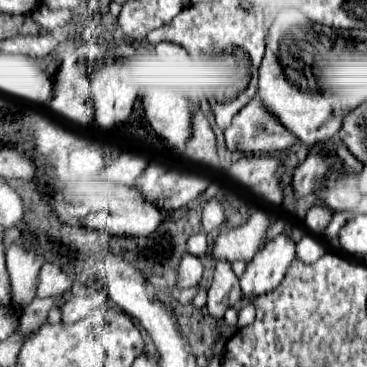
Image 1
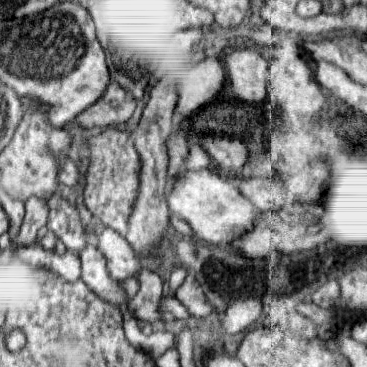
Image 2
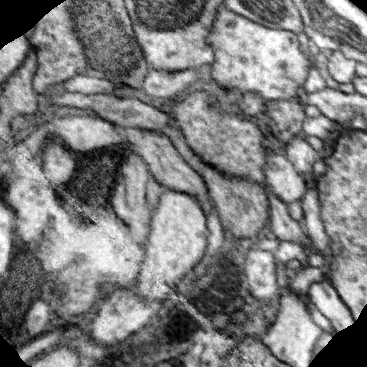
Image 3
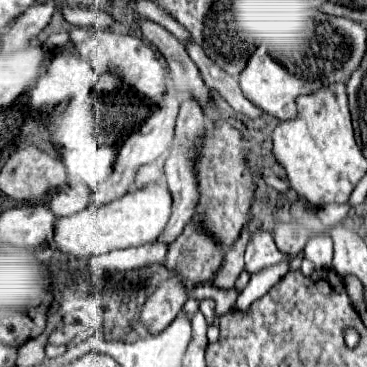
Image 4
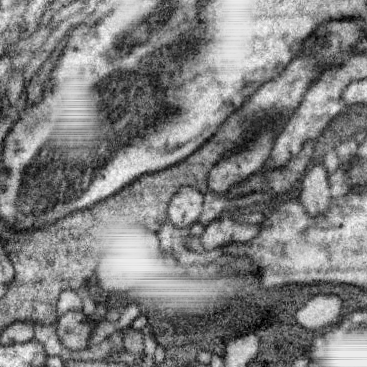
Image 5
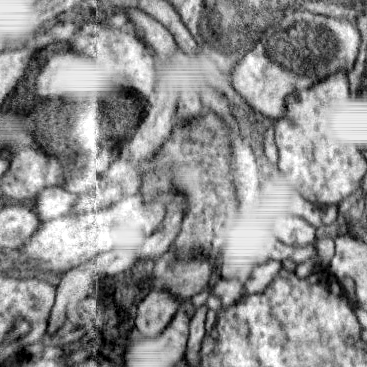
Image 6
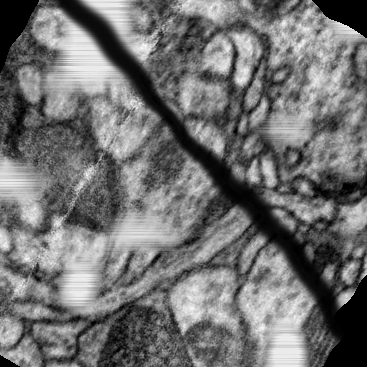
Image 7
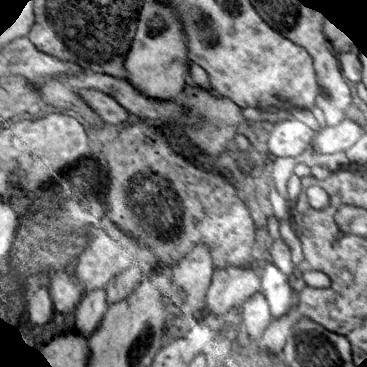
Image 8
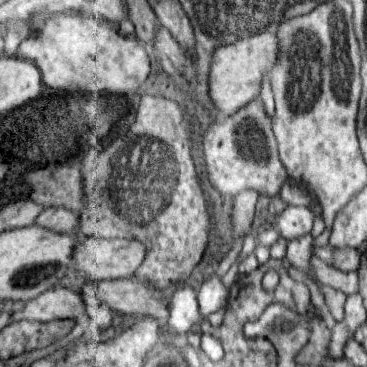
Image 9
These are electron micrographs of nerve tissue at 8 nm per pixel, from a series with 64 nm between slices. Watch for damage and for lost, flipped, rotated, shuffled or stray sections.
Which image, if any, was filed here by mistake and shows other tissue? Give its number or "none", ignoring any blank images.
5

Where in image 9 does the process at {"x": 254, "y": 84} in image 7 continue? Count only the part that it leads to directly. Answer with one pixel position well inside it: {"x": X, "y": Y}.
{"x": 212, "y": 295}

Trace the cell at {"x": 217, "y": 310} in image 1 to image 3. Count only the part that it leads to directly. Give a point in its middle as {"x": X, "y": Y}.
{"x": 282, "y": 224}

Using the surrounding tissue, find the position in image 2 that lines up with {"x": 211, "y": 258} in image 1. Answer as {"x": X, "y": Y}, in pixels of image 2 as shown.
{"x": 166, "y": 280}

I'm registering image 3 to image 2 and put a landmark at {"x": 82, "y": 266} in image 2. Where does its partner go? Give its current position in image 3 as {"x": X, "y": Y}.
{"x": 312, "y": 165}

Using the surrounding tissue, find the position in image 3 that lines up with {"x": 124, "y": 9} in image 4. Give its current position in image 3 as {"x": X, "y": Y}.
{"x": 15, "y": 110}

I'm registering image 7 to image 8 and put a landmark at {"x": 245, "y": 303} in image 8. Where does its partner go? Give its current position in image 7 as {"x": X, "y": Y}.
{"x": 210, "y": 60}

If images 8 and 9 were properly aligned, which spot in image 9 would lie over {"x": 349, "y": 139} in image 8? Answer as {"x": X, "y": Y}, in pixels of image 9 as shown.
{"x": 334, "y": 265}

